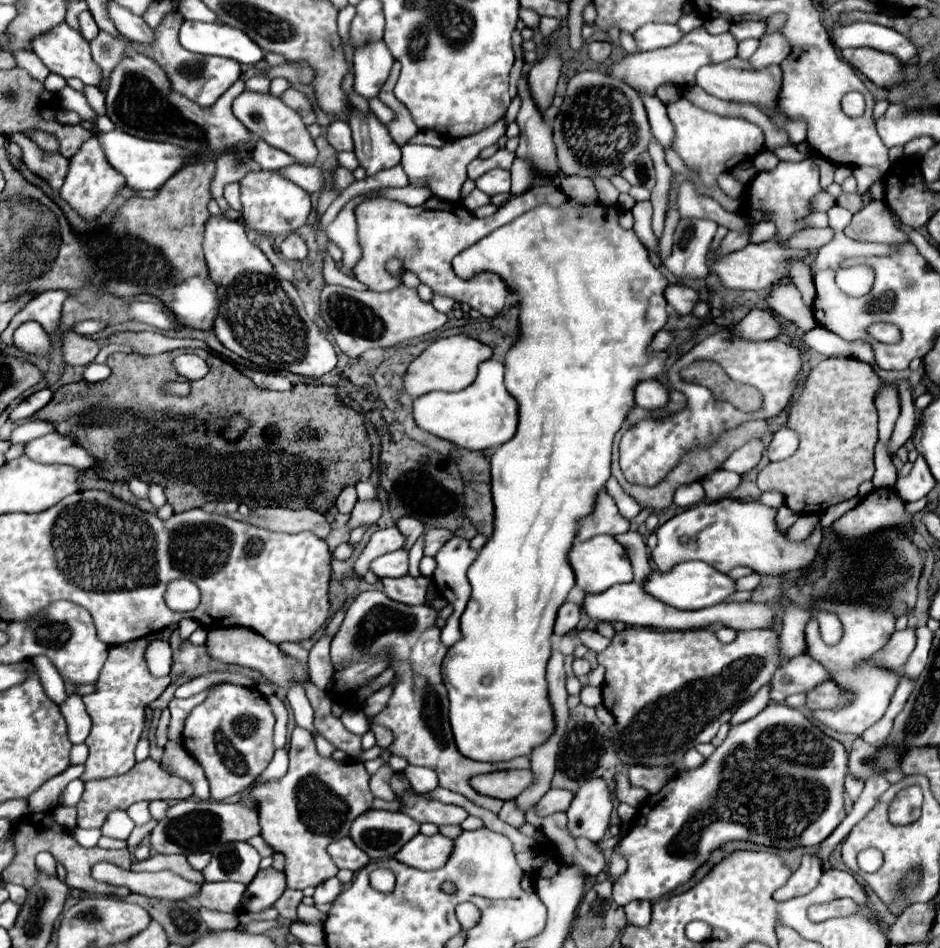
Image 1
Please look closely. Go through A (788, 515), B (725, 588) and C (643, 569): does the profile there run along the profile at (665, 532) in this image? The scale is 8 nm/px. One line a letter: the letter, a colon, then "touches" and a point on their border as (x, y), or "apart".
A: touches (776, 523)
B: touches (691, 560)
C: touches (650, 559)

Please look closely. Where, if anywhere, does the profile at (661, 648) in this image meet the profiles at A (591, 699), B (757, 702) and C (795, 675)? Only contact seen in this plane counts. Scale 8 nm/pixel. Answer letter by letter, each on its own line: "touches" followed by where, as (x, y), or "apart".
A: touches (601, 695)
B: touches (745, 700)
C: touches (774, 673)

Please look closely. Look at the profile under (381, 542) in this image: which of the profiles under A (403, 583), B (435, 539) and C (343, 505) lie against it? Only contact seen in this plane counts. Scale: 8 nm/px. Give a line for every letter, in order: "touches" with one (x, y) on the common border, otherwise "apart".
A: apart
B: apart
C: apart

